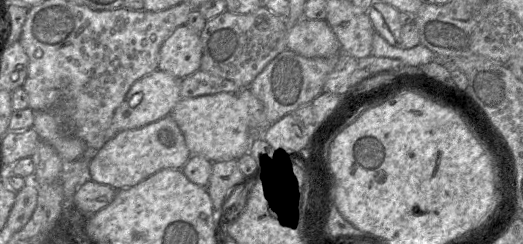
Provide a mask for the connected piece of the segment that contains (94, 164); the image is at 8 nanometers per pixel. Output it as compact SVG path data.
M168 115L141 128L124 130L91 155L90 179L115 190L135 186L162 169L182 169L191 157L185 138Z

